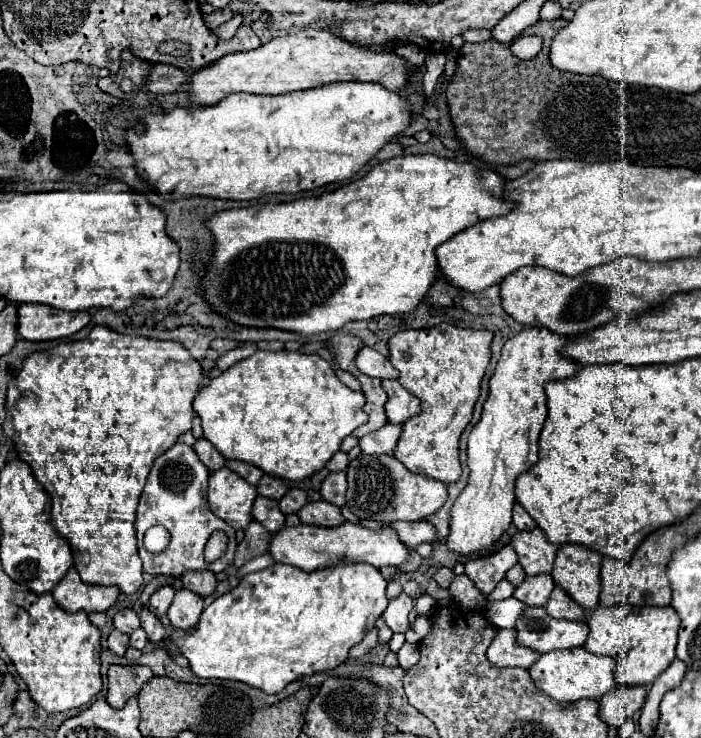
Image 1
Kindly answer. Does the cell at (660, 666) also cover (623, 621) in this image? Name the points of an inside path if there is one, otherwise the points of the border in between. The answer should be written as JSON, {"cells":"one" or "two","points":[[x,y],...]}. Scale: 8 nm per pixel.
{"cells":"one","points":[[650,642]]}

